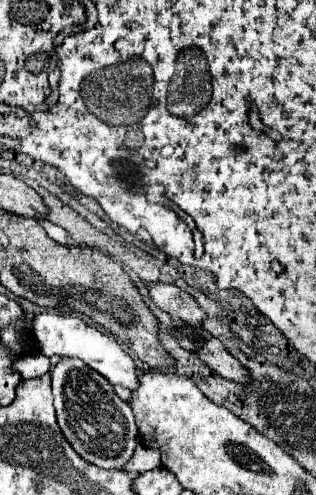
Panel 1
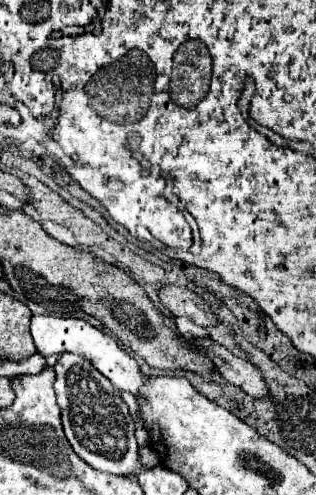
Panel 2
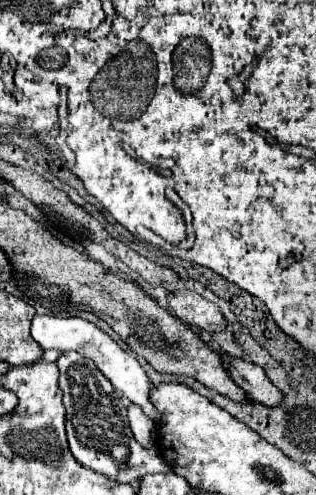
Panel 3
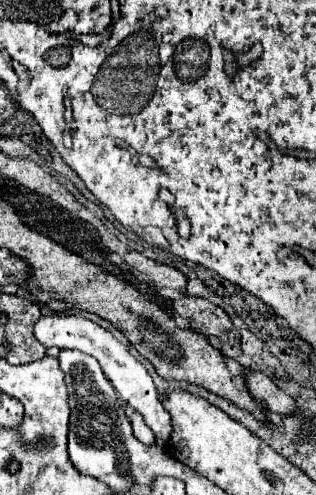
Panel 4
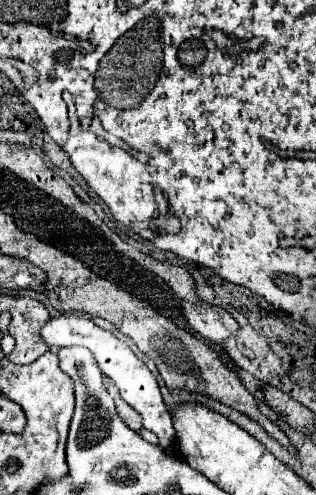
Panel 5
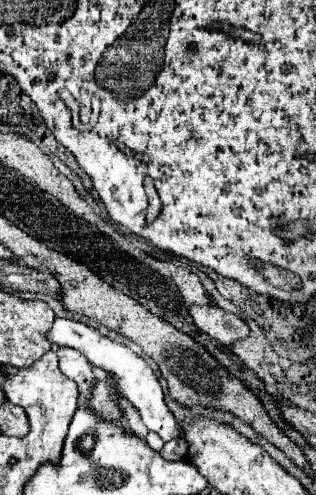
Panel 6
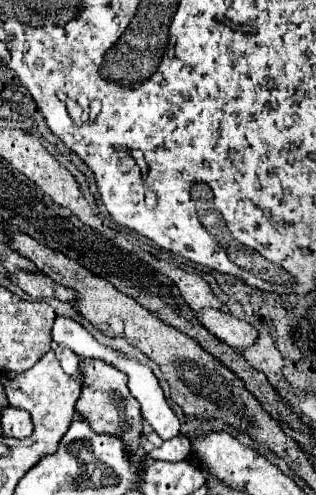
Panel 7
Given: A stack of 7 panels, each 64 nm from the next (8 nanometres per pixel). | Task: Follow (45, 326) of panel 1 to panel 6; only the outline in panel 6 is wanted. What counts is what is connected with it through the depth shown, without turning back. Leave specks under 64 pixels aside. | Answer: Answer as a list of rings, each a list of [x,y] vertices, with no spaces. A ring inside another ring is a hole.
[[[56,318],[52,328],[48,330],[48,340],[50,344],[56,344],[56,346],[70,346],[70,348],[76,348],[76,350],[82,350],[84,354],[88,354],[88,360],[102,368],[104,372],[112,374],[112,378],[116,380],[116,388],[120,392],[120,396],[124,396],[136,410],[138,414],[142,416],[144,424],[148,426],[148,430],[156,432],[164,442],[168,440],[174,440],[180,436],[180,426],[176,422],[176,418],[172,416],[172,412],[168,410],[166,402],[164,402],[164,396],[162,396],[162,386],[158,382],[158,378],[154,376],[152,368],[144,362],[144,358],[136,356],[130,348],[126,348],[124,344],[120,342],[114,342],[106,336],[102,336],[96,328],[84,324],[84,322],[78,322],[78,320],[72,320],[72,318]]]

